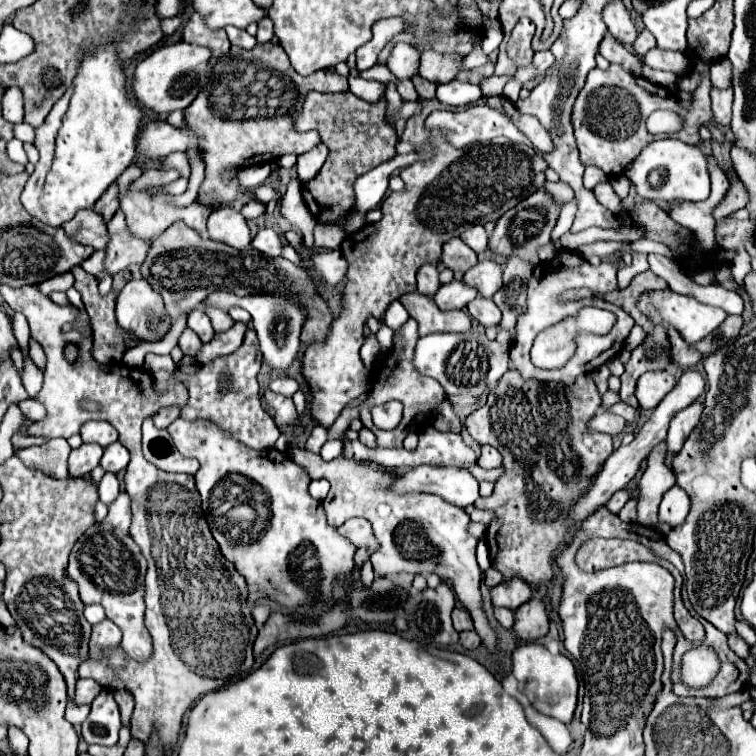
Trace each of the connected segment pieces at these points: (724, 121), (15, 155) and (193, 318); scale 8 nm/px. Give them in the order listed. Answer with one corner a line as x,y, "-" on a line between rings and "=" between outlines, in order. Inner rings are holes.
711,86
711,102
713,102
715,122
719,126
729,126
731,124
731,104
733,104
731,88
721,90
721,88
=
13,138
13,140
9,142
7,154
9,154
11,160
15,160
15,162
19,162
19,164
25,164
25,162
27,162
27,154
25,154
25,150
23,150
23,142
17,140
17,138
=
193,310
189,314
189,320
187,320
187,326
191,330
197,332
197,336
201,338
201,342
209,342
213,338
213,326
209,322
209,316
203,312
203,310

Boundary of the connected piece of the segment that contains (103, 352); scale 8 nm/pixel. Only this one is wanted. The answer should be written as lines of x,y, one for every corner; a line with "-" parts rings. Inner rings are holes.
75,266
73,270
75,276
75,288
81,292
83,296
83,304
85,310
91,318
91,326
93,326
93,358
97,362
119,362
123,352
125,352
125,338
135,338
133,334
127,334
123,330
119,330
119,326
115,324
115,301
117,294
112,290
109,294
101,296
97,290
97,280
95,276
87,274
81,266

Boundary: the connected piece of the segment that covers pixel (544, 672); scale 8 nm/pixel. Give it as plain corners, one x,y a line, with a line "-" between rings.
527,642
515,648
513,652
513,676
519,682
519,692
523,692
531,706
545,716
557,718
563,724
569,724
573,720
573,712
577,706
577,674
573,662
563,654
551,654
545,646

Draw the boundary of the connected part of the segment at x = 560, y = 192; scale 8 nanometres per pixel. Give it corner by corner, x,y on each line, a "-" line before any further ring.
545,182
543,190
547,190
547,194
551,194
551,198
555,198
555,204
561,208
573,198
573,190
563,182

